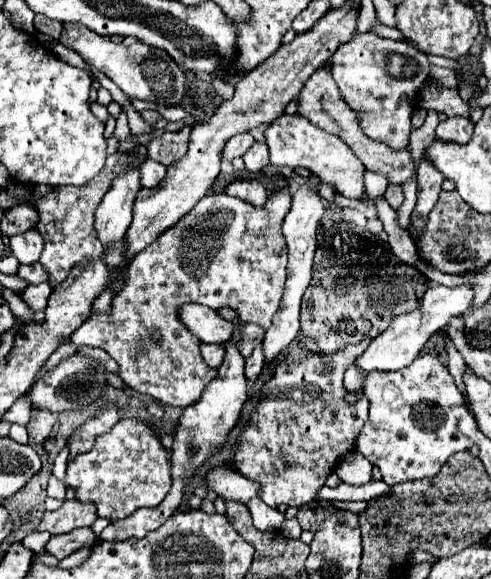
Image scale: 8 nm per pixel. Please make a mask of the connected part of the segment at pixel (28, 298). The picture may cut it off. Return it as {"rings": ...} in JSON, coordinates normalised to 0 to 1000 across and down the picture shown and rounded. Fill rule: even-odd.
{"rings":[[[100,489],[55,492],[55,499],[51,499],[51,506],[47,506],[47,520],[51,520],[67,537],[88,537],[92,527],[96,527],[100,509],[104,509]]]}

